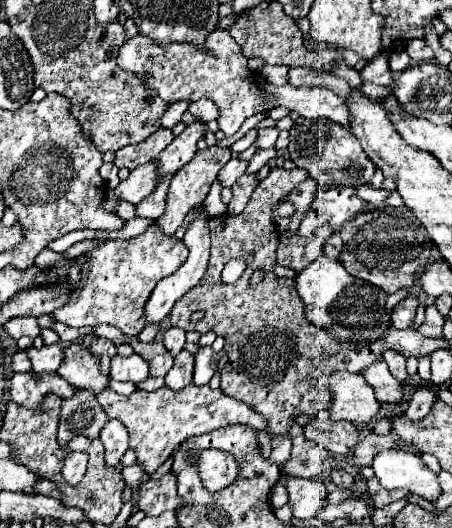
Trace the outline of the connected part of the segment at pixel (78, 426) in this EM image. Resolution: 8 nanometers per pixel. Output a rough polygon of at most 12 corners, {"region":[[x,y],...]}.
{"region":[[94,391],[62,401],[58,443],[98,437],[108,417]]}

